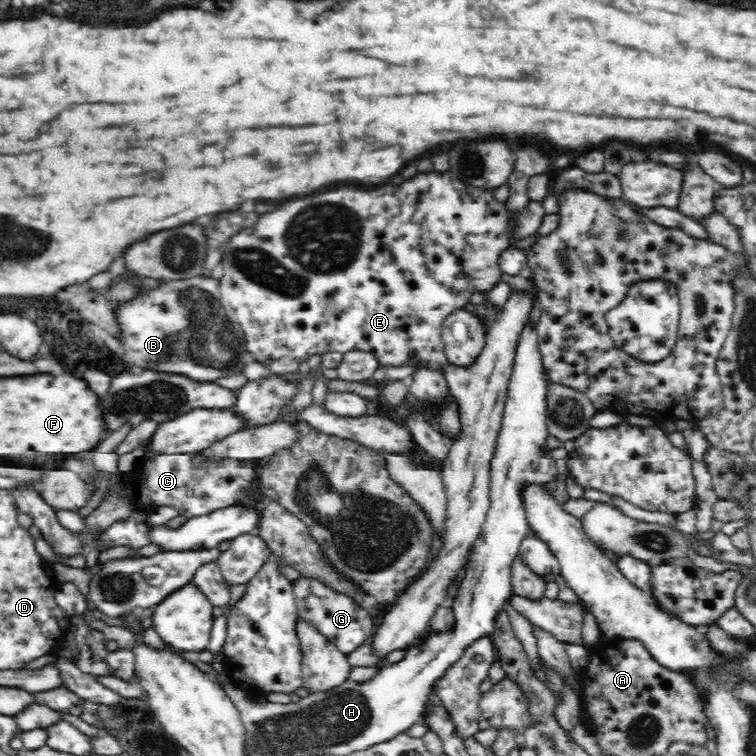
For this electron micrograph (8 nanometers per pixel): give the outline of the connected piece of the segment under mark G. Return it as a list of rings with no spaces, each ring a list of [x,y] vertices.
[[[304,576],[293,581],[293,591],[297,598],[297,612],[312,620],[317,629],[345,655],[354,652],[372,638],[370,612],[364,610],[348,594],[334,590],[318,579]]]

